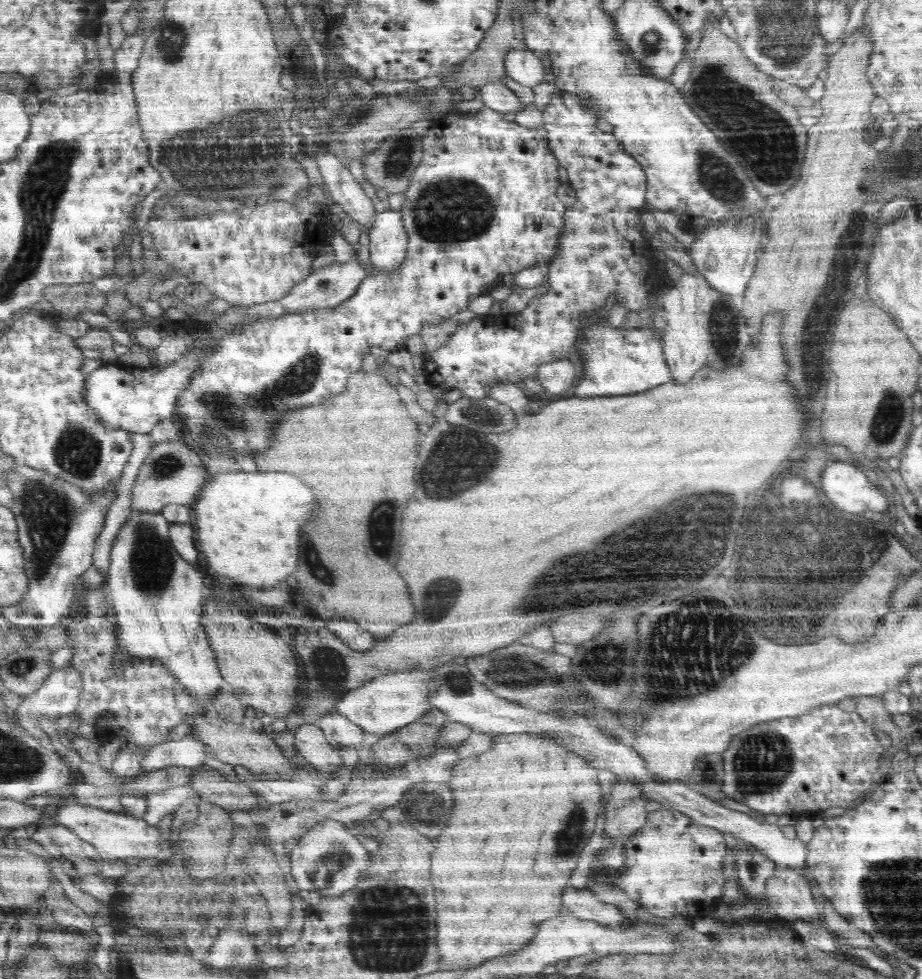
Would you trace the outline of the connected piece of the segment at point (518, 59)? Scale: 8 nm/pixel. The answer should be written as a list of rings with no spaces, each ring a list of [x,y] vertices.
[[[526,48],[510,49],[504,57],[505,76],[521,84],[523,88],[536,86],[544,80],[545,70],[537,53]]]

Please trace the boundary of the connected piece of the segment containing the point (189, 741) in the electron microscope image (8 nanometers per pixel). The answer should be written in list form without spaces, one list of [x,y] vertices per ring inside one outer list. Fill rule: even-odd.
[[[186,735],[181,740],[156,744],[142,754],[139,775],[164,767],[200,767],[210,755],[206,745],[192,735]]]

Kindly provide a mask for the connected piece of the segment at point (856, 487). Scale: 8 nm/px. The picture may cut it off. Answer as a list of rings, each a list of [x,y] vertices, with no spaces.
[[[834,462],[822,472],[822,490],[828,500],[850,514],[879,513],[895,500],[887,485],[874,488],[859,466],[846,462]]]

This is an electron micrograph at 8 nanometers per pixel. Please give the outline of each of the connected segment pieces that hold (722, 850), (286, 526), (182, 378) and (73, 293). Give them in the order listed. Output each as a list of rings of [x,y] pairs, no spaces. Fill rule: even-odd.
[[[658,809],[649,814],[640,834],[632,834],[623,844],[624,866],[619,869],[614,884],[620,886],[630,900],[636,900],[658,918],[696,914],[692,906],[716,902],[726,884],[722,862],[729,844],[724,844],[722,832],[700,826],[685,814],[670,809]]]
[[[227,472],[214,475],[201,492],[198,502],[192,507],[196,514],[198,542],[212,570],[232,578],[234,582],[256,588],[270,588],[296,572],[302,526],[314,512],[314,494],[306,484],[296,480],[292,474],[280,472]]]
[[[197,345],[192,351],[182,358],[174,360],[166,368],[154,371],[120,365],[114,361],[106,361],[100,367],[88,374],[84,383],[83,401],[95,412],[100,422],[110,430],[125,430],[132,433],[149,433],[161,420],[170,419],[174,416],[176,401],[182,391],[187,387],[192,373],[197,370],[199,360],[206,354],[210,354],[210,345],[206,349],[204,345]]]
[[[92,283],[47,286],[43,290],[43,298],[50,302],[53,310],[51,314],[61,319],[72,319],[83,310],[98,313],[106,304],[106,294],[98,292]]]

